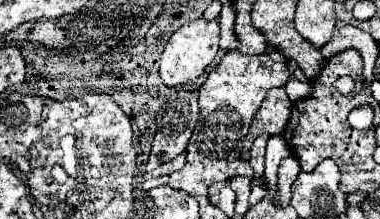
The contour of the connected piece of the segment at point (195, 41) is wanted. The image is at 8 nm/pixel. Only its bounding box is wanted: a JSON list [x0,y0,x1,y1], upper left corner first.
[160,17,220,87]

